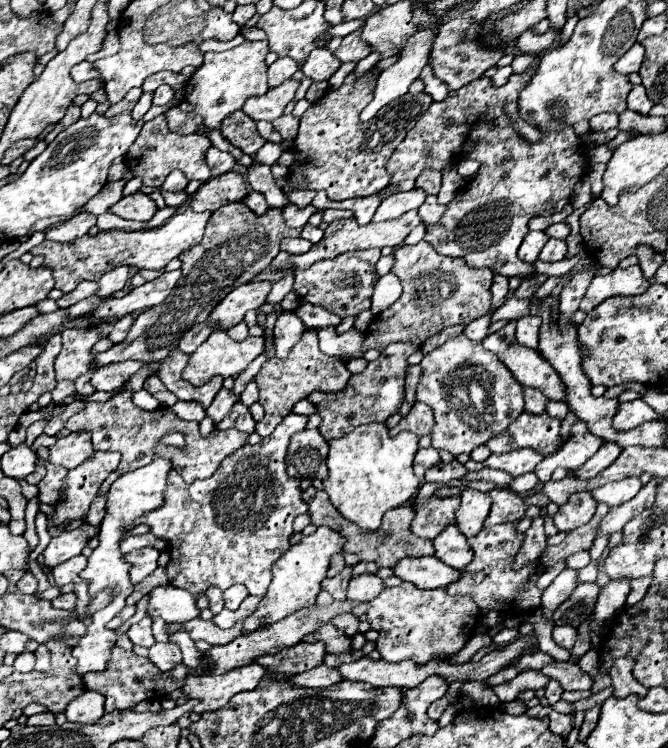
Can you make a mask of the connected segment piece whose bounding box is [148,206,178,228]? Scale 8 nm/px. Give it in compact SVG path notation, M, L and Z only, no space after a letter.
M166 206L166 208L160 208L156 214L154 214L154 218L148 222L148 228L154 228L154 226L162 226L170 216L174 216L176 214L176 210L178 208L170 208L170 206Z

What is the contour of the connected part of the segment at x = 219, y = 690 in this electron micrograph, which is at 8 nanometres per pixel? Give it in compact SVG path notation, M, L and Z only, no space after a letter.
M248 664L242 668L234 668L226 674L190 674L184 680L182 694L190 700L198 700L200 704L194 706L194 712L202 714L208 710L218 710L228 704L228 700L244 690L254 690L262 676L268 674L266 668L258 664Z

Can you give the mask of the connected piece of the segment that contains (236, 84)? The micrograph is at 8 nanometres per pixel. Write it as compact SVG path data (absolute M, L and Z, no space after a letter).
M244 40L240 46L226 52L206 52L204 64L188 78L184 92L186 100L196 106L192 114L204 116L204 126L220 126L220 120L226 114L232 114L242 108L250 96L262 96L268 92L266 84L266 64L264 56L268 54L268 42Z

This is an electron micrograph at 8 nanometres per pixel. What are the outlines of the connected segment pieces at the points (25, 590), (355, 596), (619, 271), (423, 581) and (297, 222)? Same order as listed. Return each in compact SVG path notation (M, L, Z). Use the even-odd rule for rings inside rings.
M28 570L28 572L24 572L24 576L18 580L16 588L18 588L22 594L36 594L38 582L36 582L36 578L34 578L34 576L30 574L30 570Z
M362 574L362 576L354 576L350 580L346 596L348 596L348 600L354 600L354 602L370 602L382 592L382 588L384 586L378 576Z
M640 266L616 268L606 276L594 276L580 304L582 312L590 312L602 300L612 296L638 296L648 290L652 282L642 276Z
M422 556L422 558L402 558L394 568L394 576L398 576L404 582L414 584L422 590L434 590L434 588L446 588L452 584L452 580L458 580L460 570L448 568L446 564L440 564L434 556Z
M286 204L284 206L284 220L288 228L302 228L308 218L316 212L316 208L310 204L308 208L296 208L294 204Z

